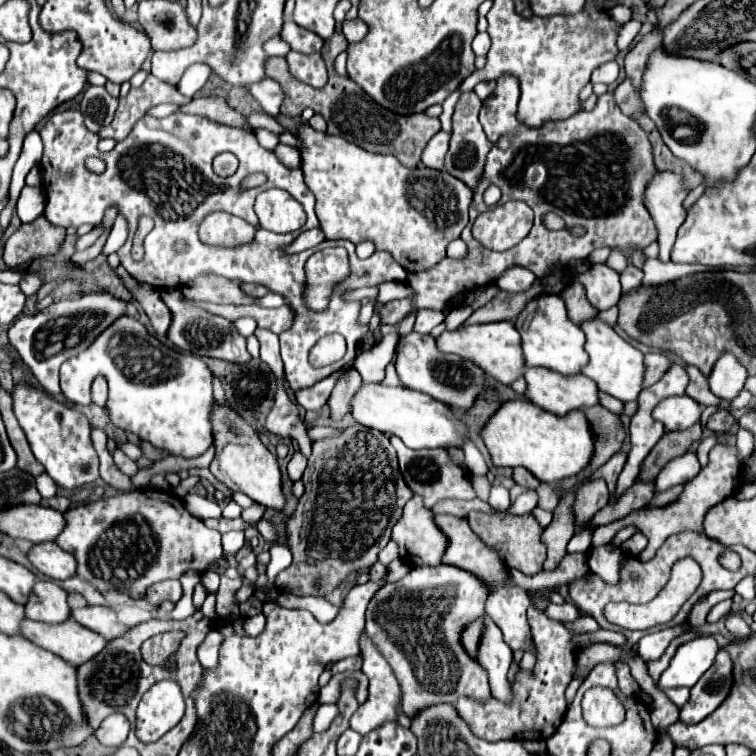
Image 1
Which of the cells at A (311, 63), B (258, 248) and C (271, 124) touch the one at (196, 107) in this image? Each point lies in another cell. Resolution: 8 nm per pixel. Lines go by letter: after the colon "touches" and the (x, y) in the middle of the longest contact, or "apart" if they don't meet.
A: apart
B: touches (204, 117)
C: touches (250, 124)

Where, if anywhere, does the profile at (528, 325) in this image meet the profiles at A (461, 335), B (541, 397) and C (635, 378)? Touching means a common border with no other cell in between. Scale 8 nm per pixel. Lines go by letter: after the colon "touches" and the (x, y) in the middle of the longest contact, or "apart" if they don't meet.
A: touches (521, 343)
B: touches (554, 370)
C: touches (584, 348)

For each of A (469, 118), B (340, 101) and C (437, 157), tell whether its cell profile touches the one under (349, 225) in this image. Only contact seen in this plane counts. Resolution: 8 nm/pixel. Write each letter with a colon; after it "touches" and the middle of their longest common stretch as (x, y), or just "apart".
A: touches (459, 178)
B: touches (371, 151)
C: touches (431, 167)

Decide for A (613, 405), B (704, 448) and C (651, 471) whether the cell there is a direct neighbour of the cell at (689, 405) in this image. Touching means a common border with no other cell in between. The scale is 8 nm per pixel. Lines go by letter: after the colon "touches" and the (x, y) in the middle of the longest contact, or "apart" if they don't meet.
A: apart
B: apart
C: touches (683, 430)

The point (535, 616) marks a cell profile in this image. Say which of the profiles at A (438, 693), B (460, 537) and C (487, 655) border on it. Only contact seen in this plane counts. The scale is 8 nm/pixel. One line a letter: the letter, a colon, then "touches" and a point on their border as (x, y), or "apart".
A: touches (471, 698)
B: touches (529, 623)
C: touches (504, 702)

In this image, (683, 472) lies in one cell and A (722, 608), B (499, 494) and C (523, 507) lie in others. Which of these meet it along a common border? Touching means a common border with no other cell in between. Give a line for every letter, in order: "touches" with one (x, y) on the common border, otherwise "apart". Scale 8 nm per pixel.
A: apart
B: apart
C: apart

